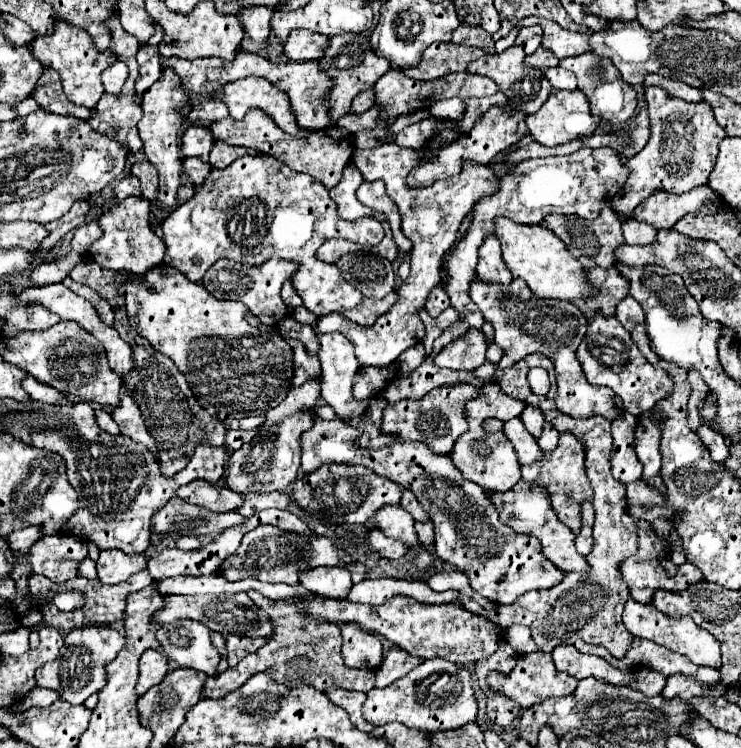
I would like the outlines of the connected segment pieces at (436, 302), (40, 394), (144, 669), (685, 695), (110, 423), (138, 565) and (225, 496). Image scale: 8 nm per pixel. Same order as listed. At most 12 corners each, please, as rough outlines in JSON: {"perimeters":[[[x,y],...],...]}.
{"perimeters":[[[434,288],[426,300],[430,316],[450,306],[444,290]],[[32,376],[22,380],[30,398],[46,404],[70,404],[62,392]],[[156,650],[140,658],[136,694],[142,696],[160,684],[168,672],[168,660]],[[670,676],[664,700],[688,702],[692,696],[706,696],[698,682],[684,676]],[[96,410],[96,422],[108,434],[120,434],[118,424],[112,416],[102,410]],[[102,550],[98,578],[124,582],[146,568],[148,556]],[[194,480],[174,492],[184,502],[228,512],[242,496],[206,480]]]}

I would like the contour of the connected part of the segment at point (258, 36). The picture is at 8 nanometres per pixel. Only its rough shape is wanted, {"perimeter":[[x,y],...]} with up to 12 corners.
{"perimeter":[[248,6],[240,20],[246,36],[266,42],[272,8]]}

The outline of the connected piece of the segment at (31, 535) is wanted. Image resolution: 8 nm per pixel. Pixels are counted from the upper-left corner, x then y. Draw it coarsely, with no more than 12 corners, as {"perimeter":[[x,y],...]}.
{"perimeter":[[28,528],[8,536],[16,554],[24,554],[38,538],[40,530]]}

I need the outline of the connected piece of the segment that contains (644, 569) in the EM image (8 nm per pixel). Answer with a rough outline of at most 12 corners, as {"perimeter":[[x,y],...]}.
{"perimeter":[[638,520],[638,552],[620,564],[636,602],[650,604],[652,590],[684,590],[702,580],[692,564],[668,576],[670,540]]}

